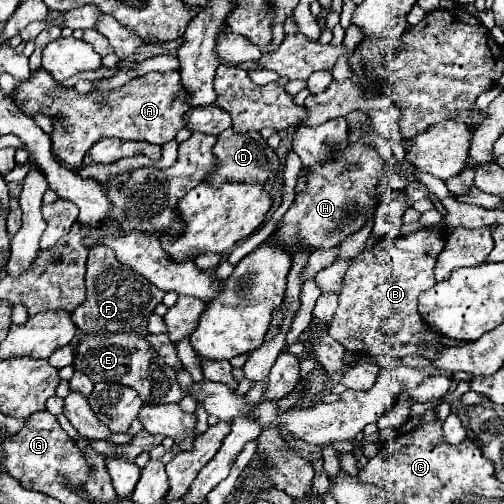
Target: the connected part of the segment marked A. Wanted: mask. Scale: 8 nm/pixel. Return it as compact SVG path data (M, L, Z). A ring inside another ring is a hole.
M39 69L33 79L23 81L17 87L15 103L25 115L45 113L53 119L53 153L59 161L71 167L79 167L91 145L103 137L163 145L175 139L175 135L185 127L183 115L185 111L189 111L189 103L185 103L185 89L181 87L181 75L177 71L147 73L107 95L99 91L79 95L75 89L57 89L57 81L53 81L47 71ZM99 95L105 97L109 103L99 103Z

